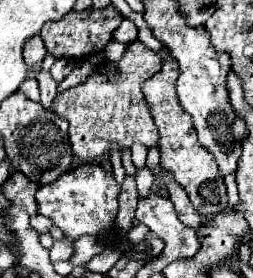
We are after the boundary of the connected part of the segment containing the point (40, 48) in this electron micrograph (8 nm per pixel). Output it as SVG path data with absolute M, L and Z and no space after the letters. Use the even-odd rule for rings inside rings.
M34 35L32 39L26 41L24 45L24 63L28 67L36 67L44 57L46 57L46 47L44 47L44 41L40 35Z

